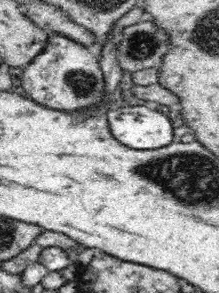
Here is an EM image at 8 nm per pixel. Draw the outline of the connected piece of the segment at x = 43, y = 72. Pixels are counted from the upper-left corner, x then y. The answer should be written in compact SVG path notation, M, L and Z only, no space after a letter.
M54 32L44 50L22 69L21 86L34 102L48 108L82 110L100 102L104 90L103 70L91 47Z

